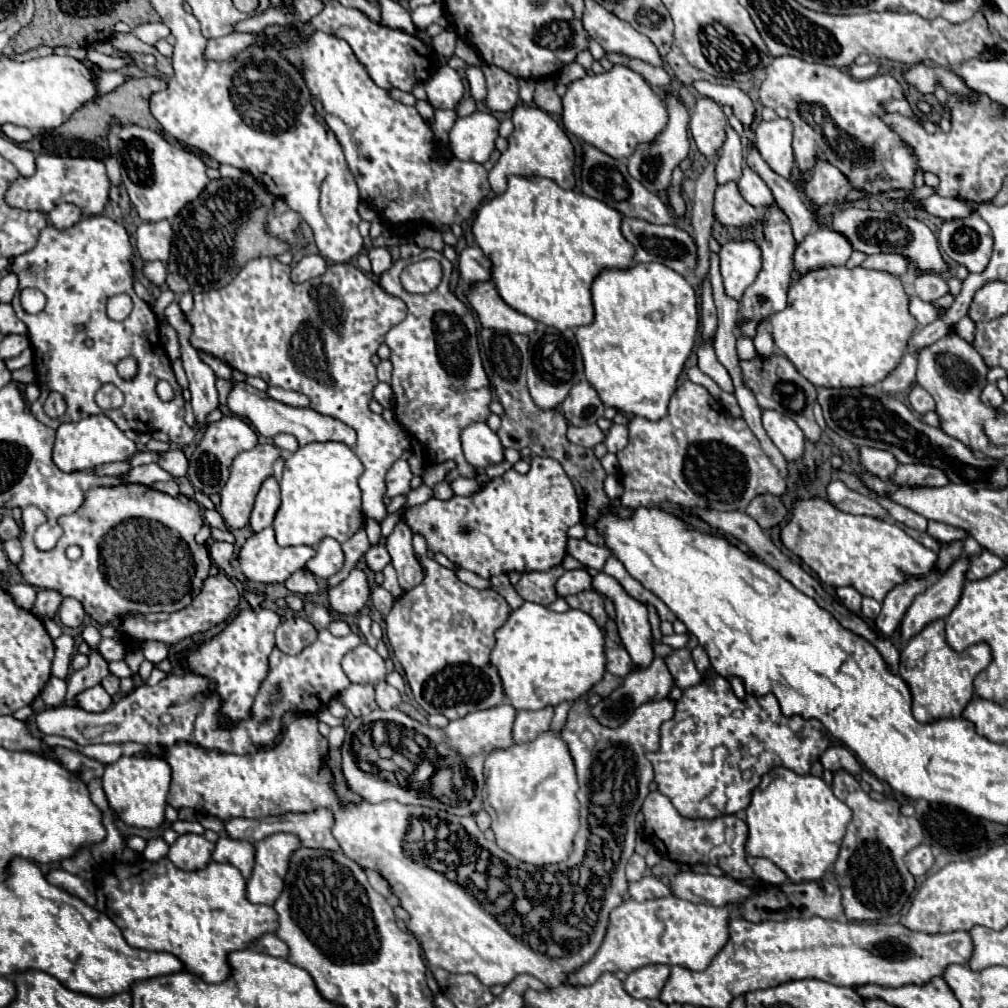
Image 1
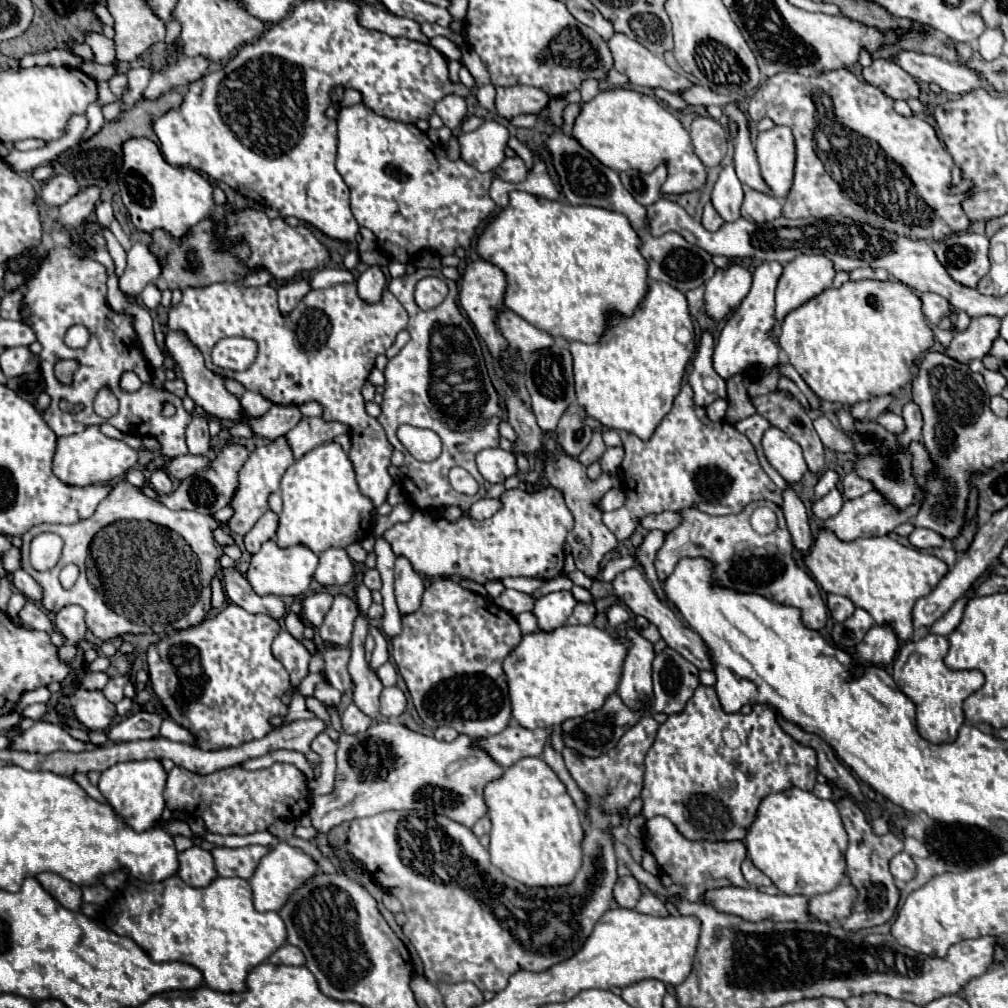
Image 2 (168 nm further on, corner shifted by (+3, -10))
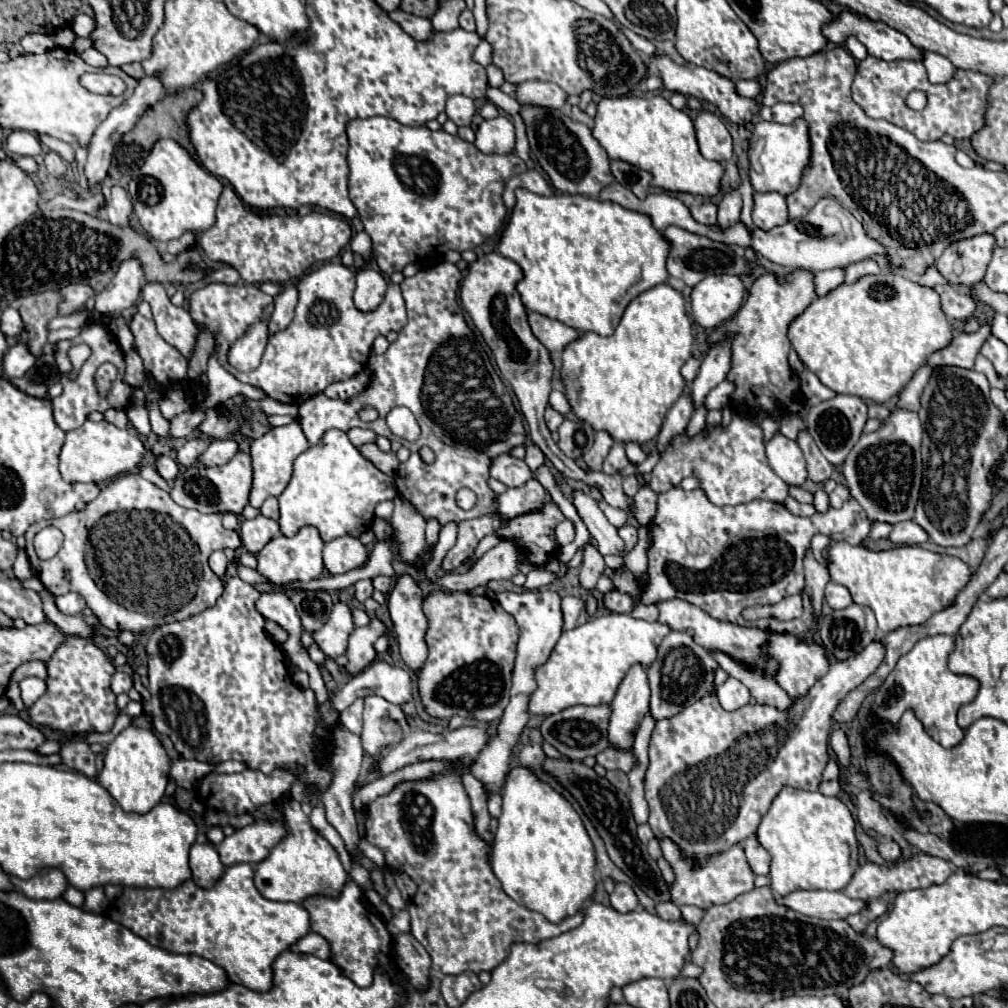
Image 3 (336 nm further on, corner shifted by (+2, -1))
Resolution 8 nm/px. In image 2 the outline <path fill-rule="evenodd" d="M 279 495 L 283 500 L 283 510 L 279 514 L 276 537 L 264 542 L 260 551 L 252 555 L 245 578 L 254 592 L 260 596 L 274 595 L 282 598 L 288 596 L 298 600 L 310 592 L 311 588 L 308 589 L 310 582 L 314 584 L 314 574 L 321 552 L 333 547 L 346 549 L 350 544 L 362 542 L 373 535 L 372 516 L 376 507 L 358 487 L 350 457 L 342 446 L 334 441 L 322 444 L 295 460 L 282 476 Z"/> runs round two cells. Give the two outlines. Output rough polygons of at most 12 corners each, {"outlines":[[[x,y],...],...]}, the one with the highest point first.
{"outlines":[[[322,444],[282,476],[275,542],[316,555],[373,535],[346,451]],[[275,539],[250,559],[245,578],[260,596],[298,600],[314,584],[319,555]]]}

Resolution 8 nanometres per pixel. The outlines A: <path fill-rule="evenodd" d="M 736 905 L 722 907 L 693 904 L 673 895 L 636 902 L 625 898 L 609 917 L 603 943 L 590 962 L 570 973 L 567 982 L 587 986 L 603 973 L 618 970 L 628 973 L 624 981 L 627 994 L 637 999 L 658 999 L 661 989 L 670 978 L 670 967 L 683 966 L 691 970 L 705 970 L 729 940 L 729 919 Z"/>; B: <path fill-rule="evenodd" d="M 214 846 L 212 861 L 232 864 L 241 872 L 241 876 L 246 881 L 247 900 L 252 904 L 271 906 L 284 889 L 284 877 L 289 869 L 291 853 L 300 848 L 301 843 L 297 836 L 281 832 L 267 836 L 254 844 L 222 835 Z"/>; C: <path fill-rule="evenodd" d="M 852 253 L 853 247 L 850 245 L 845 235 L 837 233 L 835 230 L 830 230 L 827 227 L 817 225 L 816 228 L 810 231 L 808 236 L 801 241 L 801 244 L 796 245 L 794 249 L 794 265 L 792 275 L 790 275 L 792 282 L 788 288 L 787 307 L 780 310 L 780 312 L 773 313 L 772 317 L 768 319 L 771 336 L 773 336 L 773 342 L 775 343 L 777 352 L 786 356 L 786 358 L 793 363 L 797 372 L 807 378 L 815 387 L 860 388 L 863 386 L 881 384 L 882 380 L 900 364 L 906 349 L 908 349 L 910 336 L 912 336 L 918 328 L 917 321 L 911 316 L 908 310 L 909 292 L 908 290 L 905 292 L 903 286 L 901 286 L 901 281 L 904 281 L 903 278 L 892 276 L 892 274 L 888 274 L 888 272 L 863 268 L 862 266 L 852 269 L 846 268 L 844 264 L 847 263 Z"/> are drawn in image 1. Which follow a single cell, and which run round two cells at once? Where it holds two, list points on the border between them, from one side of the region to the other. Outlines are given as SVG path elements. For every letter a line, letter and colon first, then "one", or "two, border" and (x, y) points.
A: two, border (670, 966), (663, 963), (649, 963), (637, 967), (628, 973)
B: two, border (254, 844), (253, 865), (250, 876), (246, 881)
C: two, border (843, 266), (828, 265), (822, 268), (808, 269), (804, 272), (798, 272), (793, 269)

